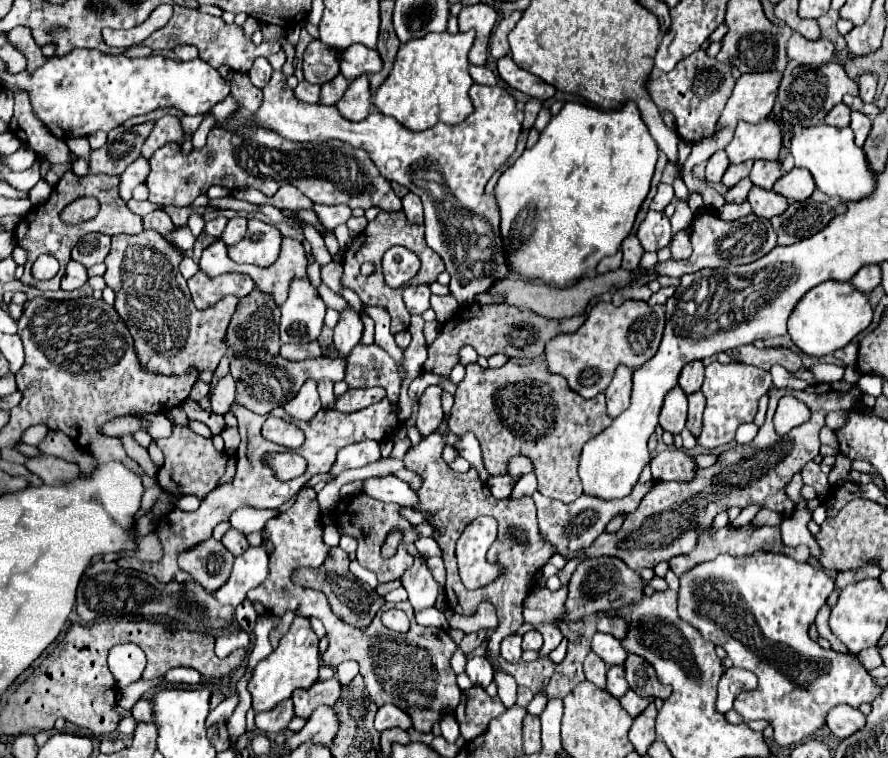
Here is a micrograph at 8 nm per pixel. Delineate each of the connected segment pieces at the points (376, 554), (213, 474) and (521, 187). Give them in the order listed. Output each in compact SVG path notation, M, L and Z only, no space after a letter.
M357 494L357 496L349 498L349 500L343 500L337 506L337 516L339 516L337 518L339 532L341 534L349 534L349 536L353 536L359 542L357 562L363 568L371 570L381 584L401 578L401 574L413 564L413 556L409 556L405 552L405 548L397 548L397 552L395 552L395 556L391 556L391 560L385 560L381 556L381 546L383 546L383 542L385 542L389 532L399 530L403 534L403 542L415 542L415 538L417 538L415 526L399 516L399 504L385 504L385 502L379 502L375 498L369 498L367 494Z
M173 424L173 434L169 438L159 438L157 446L165 454L165 464L157 472L157 482L169 494L181 492L181 494L195 494L199 498L205 498L205 494L209 494L215 488L215 482L225 472L225 462L227 462L225 454L217 452L209 438L195 434L187 426Z
M565 102L561 112L557 116L553 116L551 122L547 124L547 128L541 132L537 144L533 148L525 150L517 158L517 162L501 174L501 178L497 182L497 188L495 188L495 196L497 196L497 202L499 202L499 210L501 210L501 236L503 236L505 250L507 250L507 260L509 260L513 272L521 278L539 278L549 286L565 288L571 282L583 278L587 272L595 270L599 260L605 258L605 256L613 256L613 252L619 250L623 238L631 232L635 216L639 212L639 206L643 204L643 200L649 192L649 184L651 184L655 164L657 164L657 144L655 144L653 136L649 134L649 128L641 120L641 112L639 112L635 102L627 102L619 110L599 110L599 108L579 104L579 102Z

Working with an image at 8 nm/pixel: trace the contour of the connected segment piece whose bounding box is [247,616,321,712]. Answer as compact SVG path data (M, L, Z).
M295 618L289 626L289 632L285 636L281 636L279 646L267 656L263 658L253 672L253 678L249 682L249 692L253 698L253 708L255 712L265 712L265 710L273 710L277 702L291 698L293 690L307 690L317 682L317 670L321 664L319 658L319 650L317 650L319 638L315 636L309 618Z

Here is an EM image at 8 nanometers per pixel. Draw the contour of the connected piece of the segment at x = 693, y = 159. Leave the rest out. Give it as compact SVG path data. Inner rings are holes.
M781 72L743 74L743 76L737 80L737 84L735 84L735 88L733 88L733 94L731 94L731 98L729 98L729 102L727 102L727 106L725 106L721 118L719 118L721 130L717 132L717 136L711 136L709 140L705 140L705 142L701 142L701 144L693 144L693 146L691 146L689 158L683 162L683 182L685 182L685 186L687 186L689 192L695 192L695 194L699 194L699 196L703 198L705 206L717 210L719 206L725 204L725 200L723 200L723 196L721 196L713 186L701 186L701 180L695 180L695 176L693 176L693 168L695 168L699 162L709 160L713 152L725 148L725 144L729 142L729 136L733 136L733 128L737 126L739 120L745 120L745 122L751 122L751 124L759 124L761 120L765 120L765 118L771 114L771 108L773 108L773 104L775 104L777 88L779 88L781 78L783 78Z

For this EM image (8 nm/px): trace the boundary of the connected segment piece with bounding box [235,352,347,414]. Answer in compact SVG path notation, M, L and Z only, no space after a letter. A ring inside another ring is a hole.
M263 352L257 360L249 360L243 364L243 372L241 378L235 380L237 386L237 402L257 414L269 414L273 408L277 406L285 406L303 386L303 382L307 378L315 378L315 380L333 380L333 382L341 382L345 378L345 366L347 362L341 358L327 358L327 356L319 356L319 358L307 358L307 360L287 360L281 356L271 356L269 352Z

